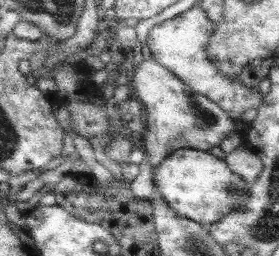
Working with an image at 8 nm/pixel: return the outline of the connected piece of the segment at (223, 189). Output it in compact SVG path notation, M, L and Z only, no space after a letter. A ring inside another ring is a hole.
M179 148L165 156L153 170L152 185L169 209L205 227L249 199L250 184L231 173L222 159L195 148Z

